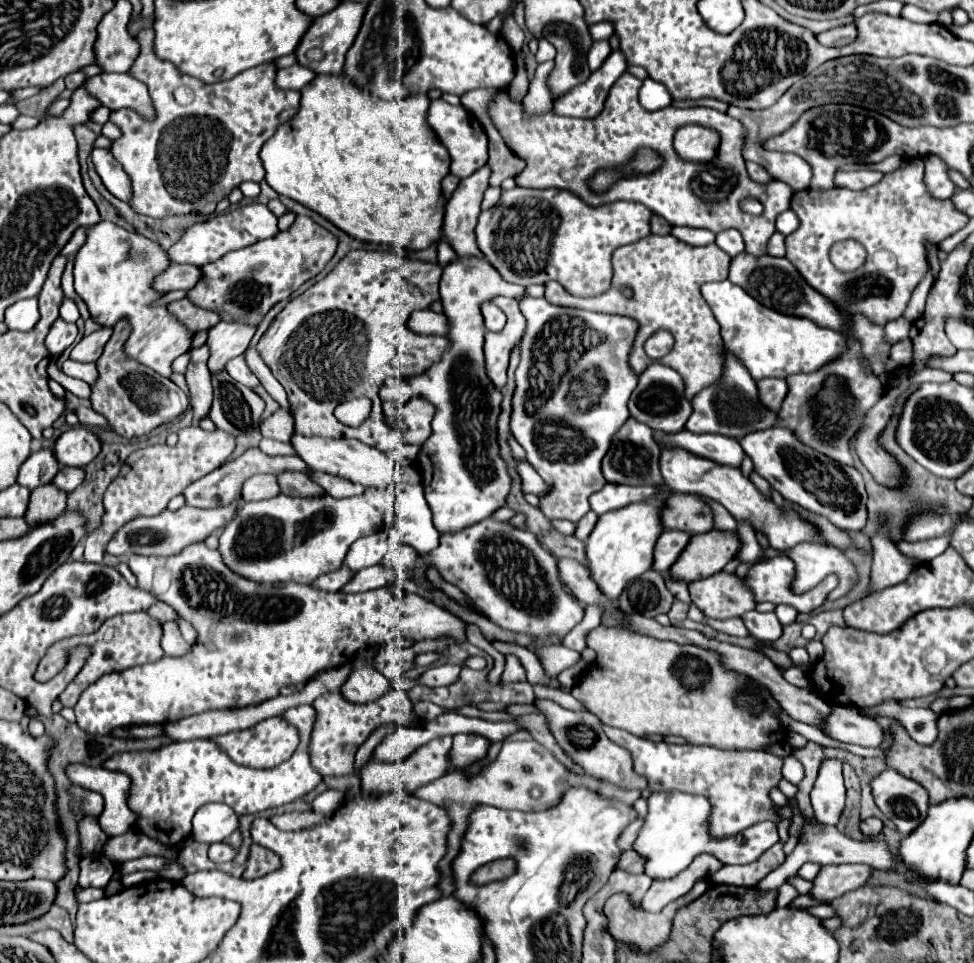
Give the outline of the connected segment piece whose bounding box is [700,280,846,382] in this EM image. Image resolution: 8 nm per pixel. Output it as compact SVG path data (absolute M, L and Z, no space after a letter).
M730 280L708 282L700 288L700 292L722 328L722 342L744 362L756 382L770 376L786 378L798 372L814 372L834 360L846 348L840 332L822 328L800 316L786 316L770 310L748 296L740 286L734 286Z

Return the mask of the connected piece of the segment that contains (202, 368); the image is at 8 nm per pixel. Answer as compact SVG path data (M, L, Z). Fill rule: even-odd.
M192 348L190 350L190 364L186 372L186 382L192 396L192 410L194 410L194 424L208 416L212 406L212 384L210 384L210 370L208 370L208 356L210 348Z

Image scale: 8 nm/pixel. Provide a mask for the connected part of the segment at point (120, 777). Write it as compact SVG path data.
M74 764L68 766L68 776L74 784L102 794L104 810L100 816L100 826L108 836L124 834L136 826L138 814L132 812L127 805L131 779L126 774Z

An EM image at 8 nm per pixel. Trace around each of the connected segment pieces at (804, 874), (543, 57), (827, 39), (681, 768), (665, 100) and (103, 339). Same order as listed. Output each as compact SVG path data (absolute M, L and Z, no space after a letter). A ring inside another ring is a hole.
M807 862L805 863L798 871L798 875L805 880L813 881L814 876L818 876L822 864L816 864L816 862Z
M540 40L540 48L536 52L536 60L538 62L546 62L546 60L554 60L554 56L556 56L556 48L548 40Z
M848 24L848 26L840 26L840 28L832 28L828 32L822 32L816 38L824 46L846 46L858 38L858 30L854 24Z
M604 726L604 732L612 742L624 746L632 754L634 770L648 778L648 784L654 792L680 790L706 796L712 804L710 832L716 838L734 836L762 820L780 820L774 812L768 792L770 788L778 786L782 778L782 758L762 750L720 750L714 746L678 746L668 742L652 742L610 726Z
M646 78L642 88L640 88L640 104L646 108L646 110L660 110L660 108L666 108L670 106L672 98L666 90L664 84L652 80L652 78Z
M100 328L92 332L90 336L84 336L70 352L70 358L76 362L96 362L104 350L104 344L108 342L112 334L112 328Z

